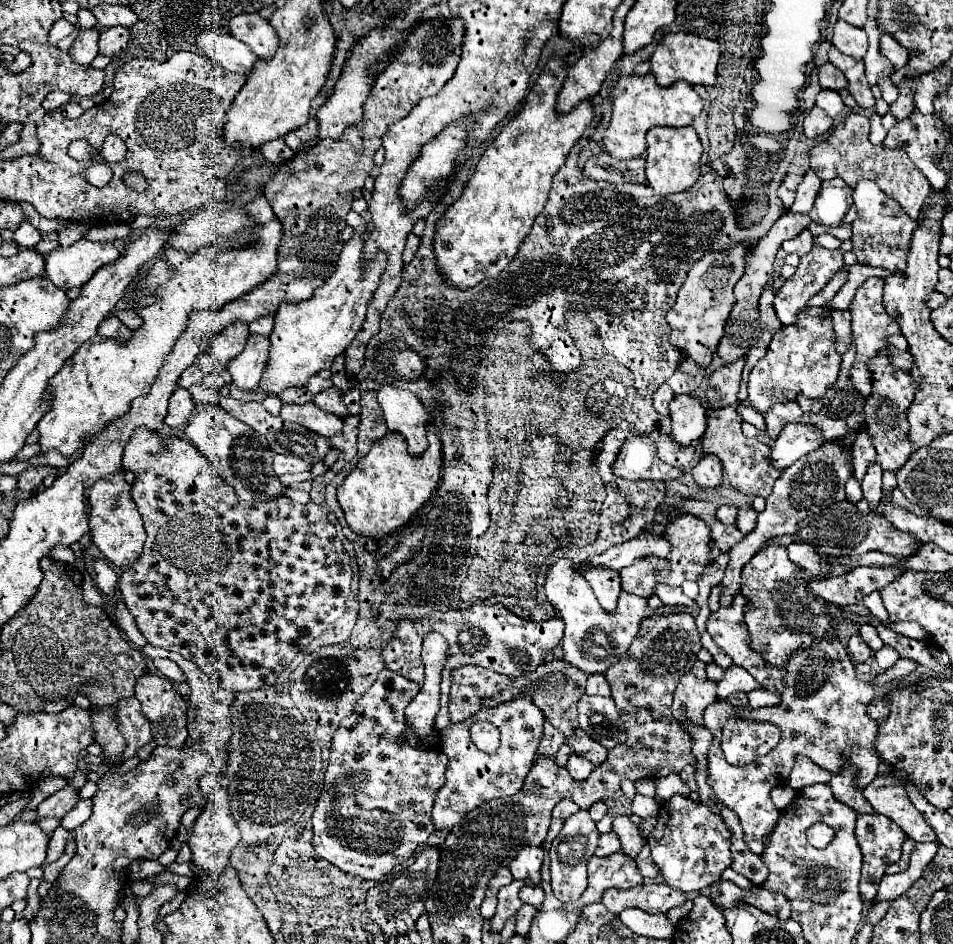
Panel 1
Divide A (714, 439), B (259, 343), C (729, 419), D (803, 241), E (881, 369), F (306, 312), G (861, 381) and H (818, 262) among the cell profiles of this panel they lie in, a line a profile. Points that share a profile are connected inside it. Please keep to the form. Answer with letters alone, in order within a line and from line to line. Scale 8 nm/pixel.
A C
B
D
E
F
G
H

